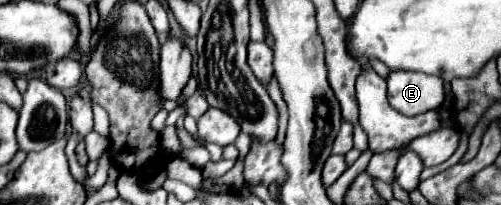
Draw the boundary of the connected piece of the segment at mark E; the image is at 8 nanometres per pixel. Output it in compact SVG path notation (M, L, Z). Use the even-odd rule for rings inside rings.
M390 70L386 82L390 106L404 116L418 116L436 110L444 102L444 82L438 76Z

